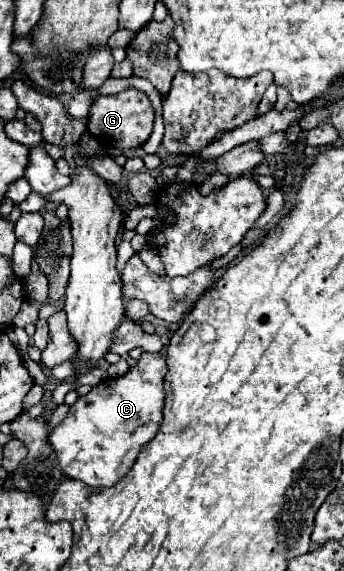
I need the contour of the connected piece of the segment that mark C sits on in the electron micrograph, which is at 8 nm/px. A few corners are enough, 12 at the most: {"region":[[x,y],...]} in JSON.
{"region":[[143,352],[49,434],[65,476],[101,488],[159,428],[165,368]]}

